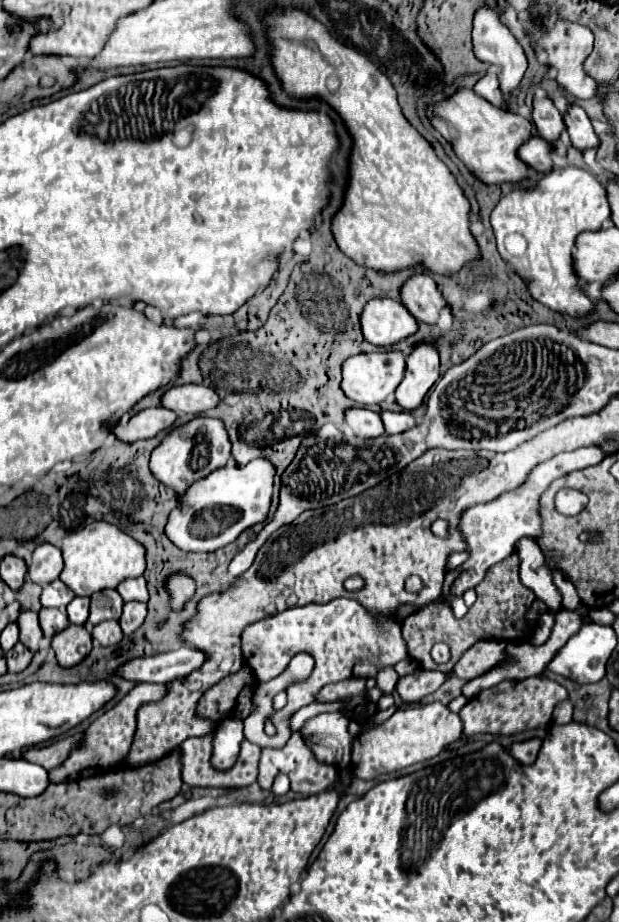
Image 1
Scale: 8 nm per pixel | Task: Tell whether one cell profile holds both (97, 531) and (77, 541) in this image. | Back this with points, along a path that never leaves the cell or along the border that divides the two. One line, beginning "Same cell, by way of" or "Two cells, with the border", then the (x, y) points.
Same cell, by way of (87, 540)

